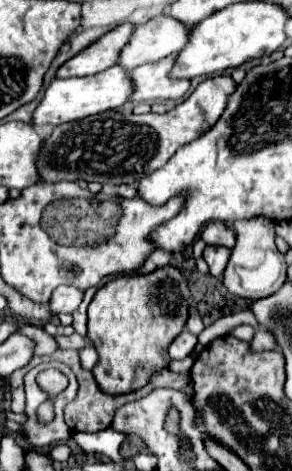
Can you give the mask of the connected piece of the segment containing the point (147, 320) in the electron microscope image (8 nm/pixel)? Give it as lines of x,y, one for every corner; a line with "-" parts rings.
174,266
156,268
150,274
118,276
98,288
88,306
88,338
100,354
92,372
104,392
126,394
138,390
156,370
168,366
166,348
188,320
188,300
188,280

